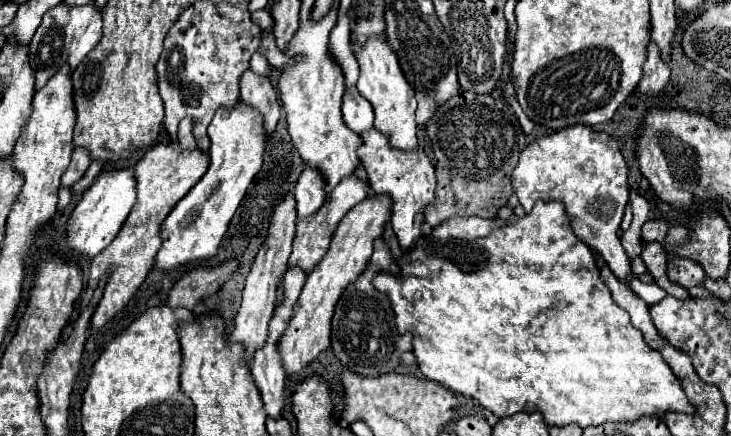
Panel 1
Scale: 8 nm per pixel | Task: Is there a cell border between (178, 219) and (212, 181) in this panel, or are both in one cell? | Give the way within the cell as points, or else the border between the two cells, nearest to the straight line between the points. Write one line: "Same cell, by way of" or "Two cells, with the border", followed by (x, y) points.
Same cell, by way of (179, 216)

